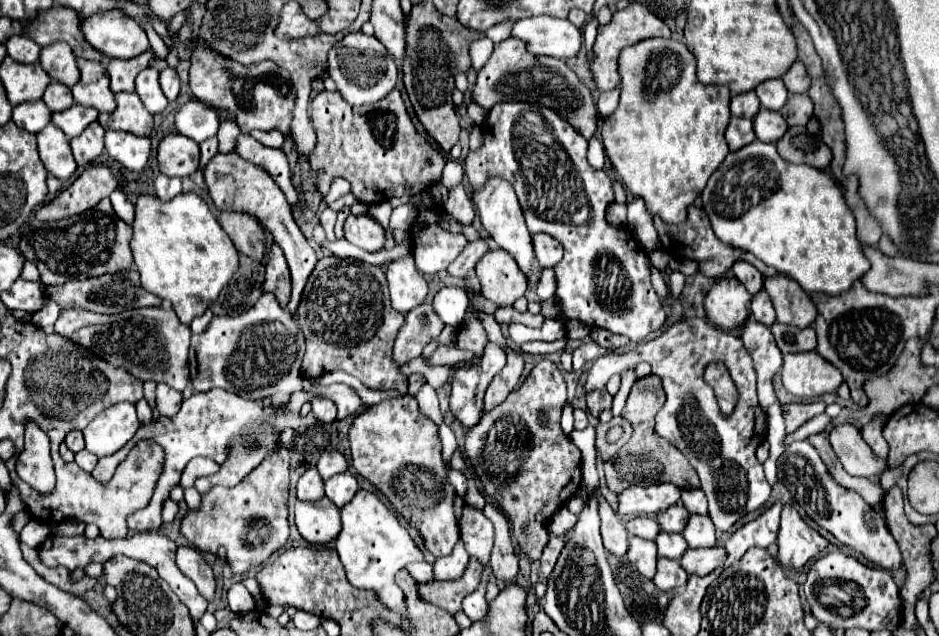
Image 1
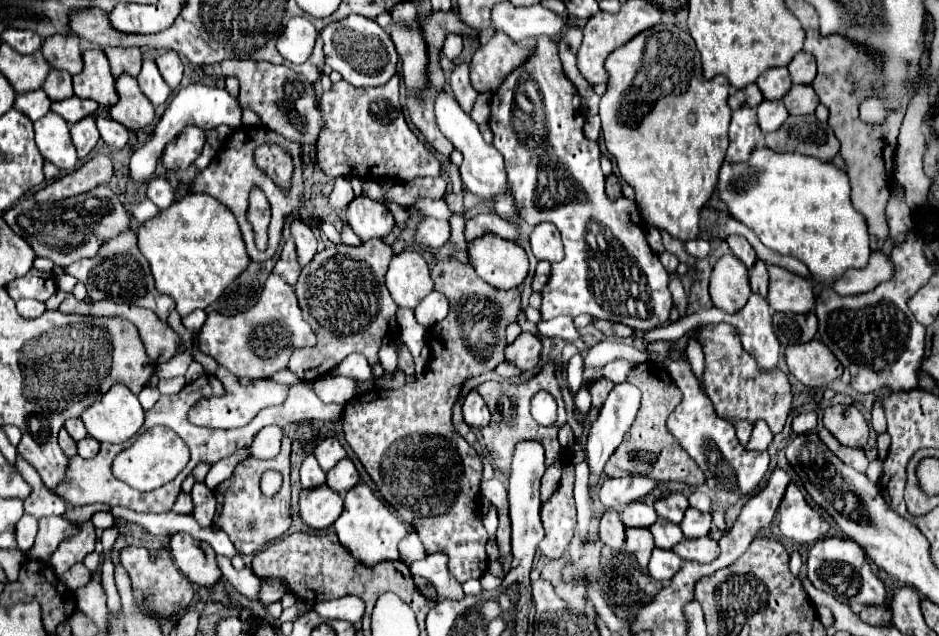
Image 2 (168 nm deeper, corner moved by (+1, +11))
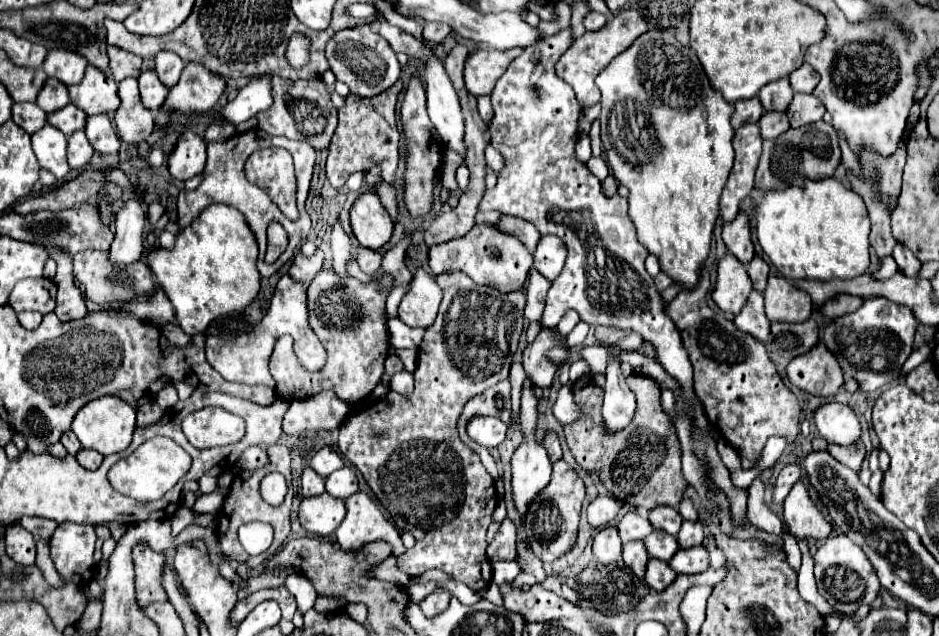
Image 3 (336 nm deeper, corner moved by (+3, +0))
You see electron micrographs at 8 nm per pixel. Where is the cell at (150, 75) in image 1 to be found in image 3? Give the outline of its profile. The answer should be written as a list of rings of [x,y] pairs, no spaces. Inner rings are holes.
[[[144,71],[138,77],[138,87],[140,87],[140,97],[146,109],[152,113],[160,113],[166,97],[168,97],[168,87],[164,87],[156,75],[156,71]]]

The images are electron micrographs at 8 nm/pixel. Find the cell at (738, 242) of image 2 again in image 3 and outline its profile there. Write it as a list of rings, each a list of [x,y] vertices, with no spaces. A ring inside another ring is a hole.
[[[738,213],[738,217],[722,227],[722,239],[728,247],[728,251],[748,265],[754,257],[754,247],[750,243],[750,229],[748,229],[748,217],[744,213]]]

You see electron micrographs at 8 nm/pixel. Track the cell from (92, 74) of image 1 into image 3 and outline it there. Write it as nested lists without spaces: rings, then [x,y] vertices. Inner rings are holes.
[[[88,65],[84,79],[70,87],[70,103],[84,109],[86,115],[112,113],[120,105],[118,83],[108,73]]]

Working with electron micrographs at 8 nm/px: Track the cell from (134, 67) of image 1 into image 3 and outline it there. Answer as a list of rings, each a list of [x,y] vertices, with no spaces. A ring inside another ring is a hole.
[[[108,47],[108,57],[110,57],[110,73],[114,81],[122,81],[126,77],[140,77],[140,67],[142,61],[134,53],[126,53],[124,49],[118,47]]]

